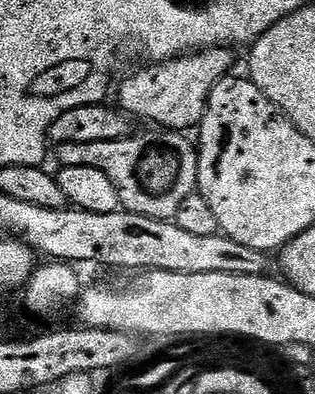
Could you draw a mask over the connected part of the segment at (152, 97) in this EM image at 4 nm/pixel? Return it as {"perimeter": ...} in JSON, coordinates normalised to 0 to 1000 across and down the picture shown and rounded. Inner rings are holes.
{"perimeter":[[[660,119],[648,129],[476,165],[489,170],[390,206],[375,231],[371,269],[416,305],[467,302],[476,317],[502,327],[600,335],[600,322],[625,325],[654,294],[670,226],[733,188],[743,135],[724,119]]]}

